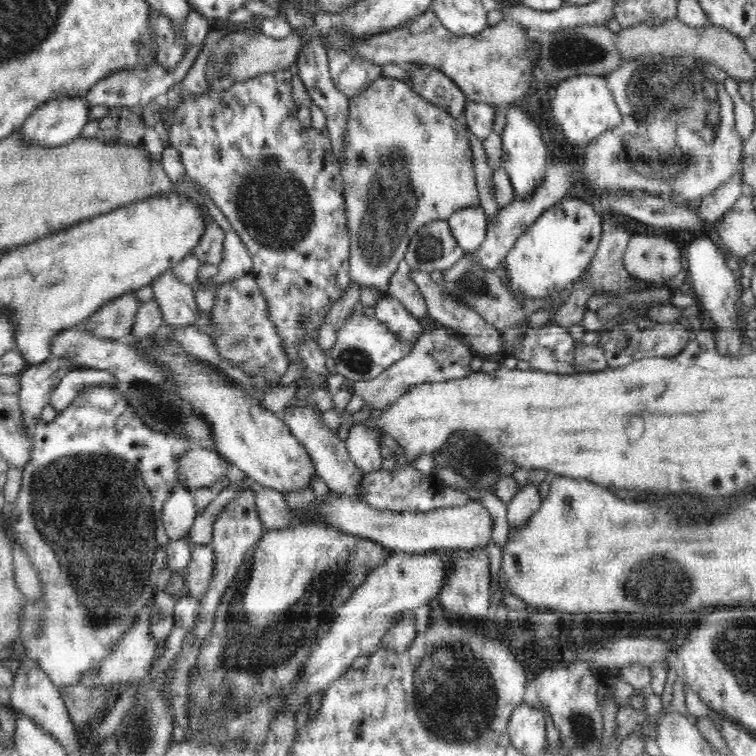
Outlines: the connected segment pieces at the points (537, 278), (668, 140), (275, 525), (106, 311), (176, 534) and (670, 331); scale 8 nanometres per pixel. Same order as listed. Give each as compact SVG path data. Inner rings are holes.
M564 197L562 202L542 211L532 226L516 239L504 258L509 289L526 298L549 298L584 276L603 236L603 216L588 200Z
M644 55L641 59L632 59L622 63L618 68L615 68L608 76L607 88L611 90L611 94L618 105L621 113L621 123L614 128L605 130L599 134L594 140L587 144L584 159L584 181L590 187L594 187L594 192L598 193L613 193L616 189L621 191L638 191L638 193L650 193L650 195L678 194L680 198L690 201L702 198L710 194L715 188L718 188L723 182L726 182L734 173L740 172L742 168L742 152L743 143L740 139L740 134L736 131L734 122L734 102L725 90L724 80L726 79L726 71L723 68L716 67L714 63L704 62L702 59L696 59L694 56L677 56L670 58L664 55Z
M256 487L254 503L264 530L285 529L293 526L293 516L283 494L272 488Z
M128 291L109 303L104 303L92 316L76 326L78 330L88 331L98 338L121 339L131 334L140 305L136 291Z
M186 489L171 493L163 505L163 525L169 539L174 541L186 537L192 528L196 515L196 502L194 493Z
M630 324L627 327L616 326L611 328L604 337L603 350L609 368L620 368L633 360L641 358L660 356L676 356L684 350L689 343L689 330L685 328L675 328L679 325L658 324L652 329L639 329Z

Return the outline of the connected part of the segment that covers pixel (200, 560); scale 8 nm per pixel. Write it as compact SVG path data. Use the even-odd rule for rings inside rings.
M196 545L191 550L191 560L184 571L189 594L201 599L208 592L208 584L215 574L215 556L212 545Z

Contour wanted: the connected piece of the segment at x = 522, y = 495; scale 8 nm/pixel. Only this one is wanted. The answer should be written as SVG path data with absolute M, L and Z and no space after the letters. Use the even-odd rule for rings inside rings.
M528 481L526 488L519 490L518 494L507 503L507 517L510 529L521 527L533 514L540 510L543 497L539 486Z

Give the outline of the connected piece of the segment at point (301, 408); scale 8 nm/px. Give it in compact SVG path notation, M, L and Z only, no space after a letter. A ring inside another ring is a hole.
M306 368L302 377L294 382L297 384L297 391L286 405L282 418L291 430L292 435L308 452L308 456L310 456L314 467L316 467L316 474L322 477L330 492L339 494L339 496L348 496L353 498L353 500L357 500L357 502L364 502L360 501L360 493L358 493L362 477L360 468L357 468L356 464L352 461L347 452L345 442L339 438L339 433L326 427L326 424L322 421L322 411L308 403L308 396L314 391L310 376L311 372Z

